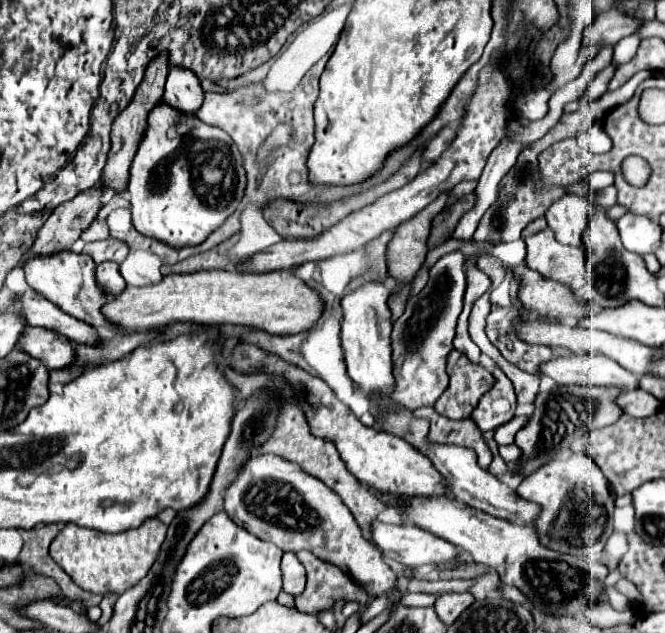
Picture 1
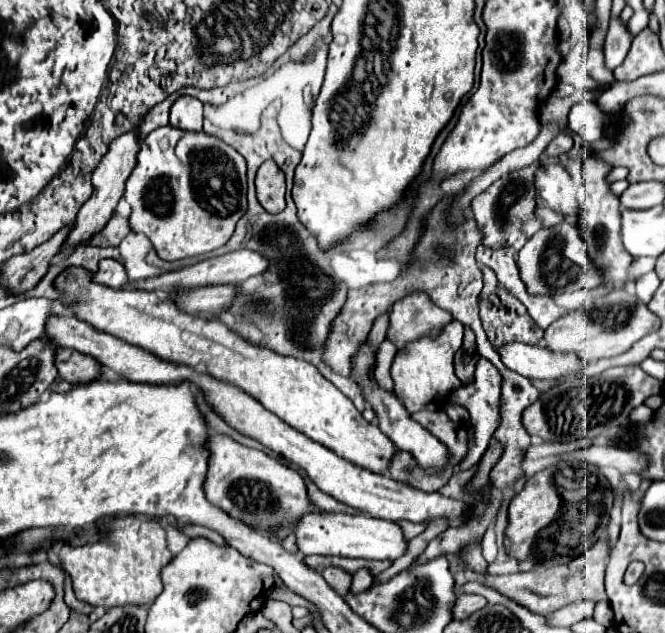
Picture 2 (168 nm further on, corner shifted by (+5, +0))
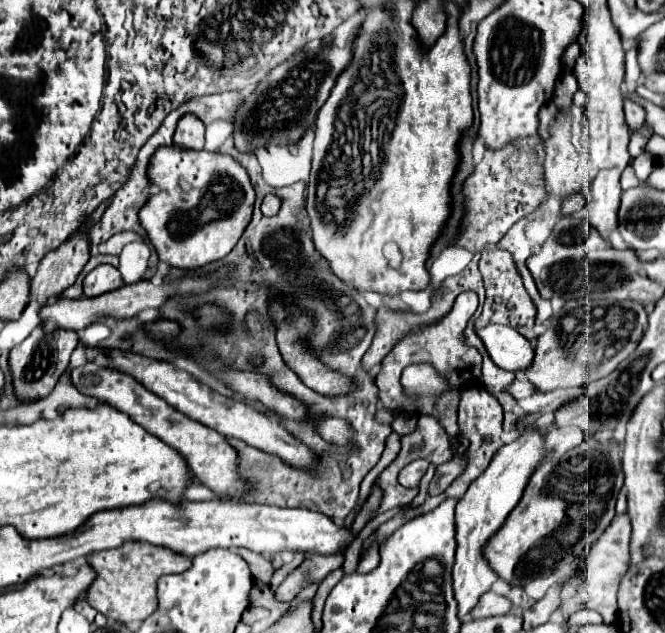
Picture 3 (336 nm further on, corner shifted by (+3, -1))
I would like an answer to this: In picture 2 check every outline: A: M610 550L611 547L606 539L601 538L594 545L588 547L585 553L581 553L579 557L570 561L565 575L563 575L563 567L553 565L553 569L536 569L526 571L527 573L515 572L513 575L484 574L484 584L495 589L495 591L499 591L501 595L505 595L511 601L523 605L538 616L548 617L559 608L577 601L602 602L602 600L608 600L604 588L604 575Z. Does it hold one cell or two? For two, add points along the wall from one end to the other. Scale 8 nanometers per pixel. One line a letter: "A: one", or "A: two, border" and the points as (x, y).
A: one

